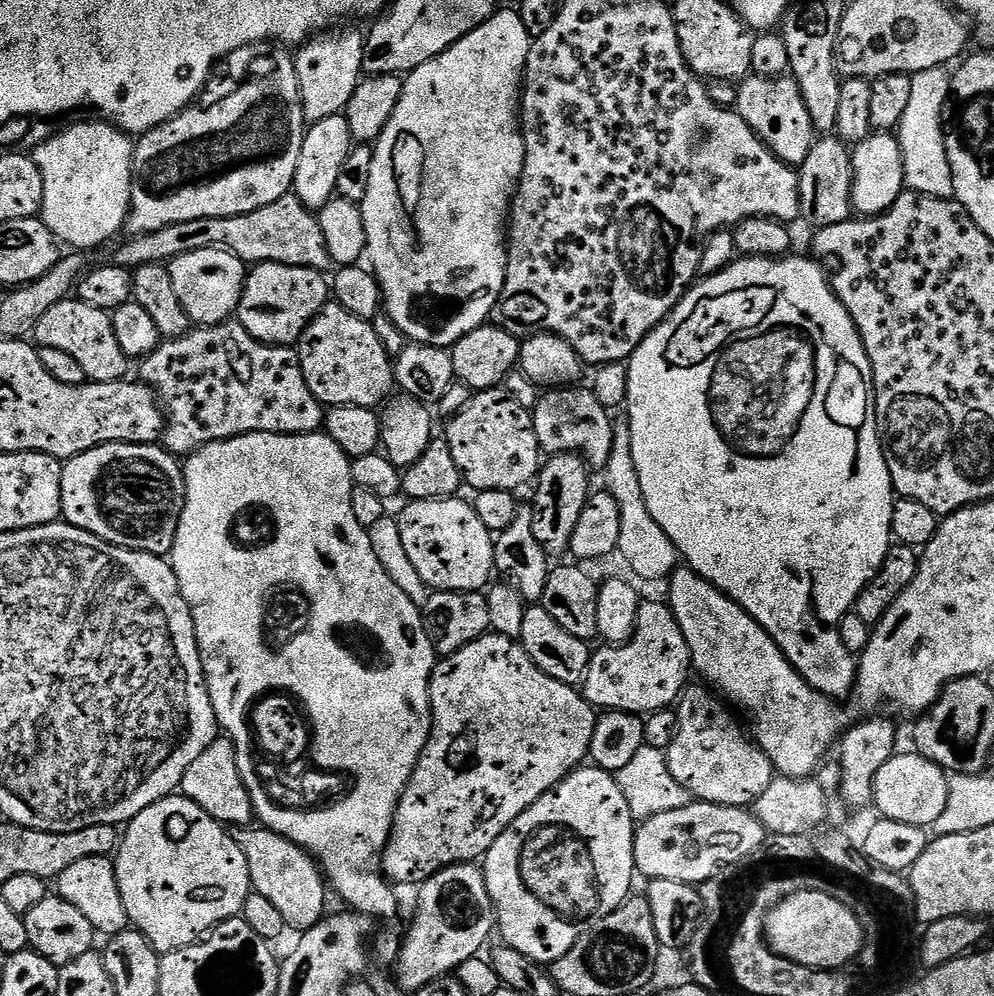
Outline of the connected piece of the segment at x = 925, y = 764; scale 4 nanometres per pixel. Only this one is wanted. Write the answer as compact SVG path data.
M915 750L903 752L892 756L890 762L878 770L874 782L874 808L884 815L881 817L885 821L927 829L935 825L936 820L942 818L942 810L946 810L949 773Z

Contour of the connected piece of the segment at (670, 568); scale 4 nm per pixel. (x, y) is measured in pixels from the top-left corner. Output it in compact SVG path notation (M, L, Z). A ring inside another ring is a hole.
M620 415L612 421L614 446L610 450L610 462L602 470L603 487L612 495L614 502L618 502L618 514L622 514L622 531L618 533L618 556L628 563L629 570L633 572L631 575L637 581L664 582L676 571L682 557L674 542L670 542L666 530L662 530L658 522L654 522L654 514L650 514L650 509L646 506L642 481L638 478L638 466L634 466L634 454L630 446L630 422L627 415Z

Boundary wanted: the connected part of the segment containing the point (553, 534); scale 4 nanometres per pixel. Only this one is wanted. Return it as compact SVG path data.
M563 452L558 456L548 456L534 481L536 493L532 496L532 525L534 538L538 538L538 546L550 558L567 557L570 552L570 538L574 538L574 530L578 526L578 518L582 518L582 510L590 495L588 488L590 469L584 459L574 452Z

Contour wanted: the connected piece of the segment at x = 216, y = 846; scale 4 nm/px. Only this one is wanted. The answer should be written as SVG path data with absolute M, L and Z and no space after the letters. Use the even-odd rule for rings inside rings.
M183 794L163 796L158 802L146 806L146 810L142 810L142 814L138 814L133 820L128 821L126 831L128 833L125 836L123 833L122 839L118 844L118 851L114 856L118 890L122 894L122 906L126 906L129 925L135 931L141 932L152 943L156 952L161 954L173 952L179 948L185 948L197 943L205 939L208 933L222 922L235 920L243 913L246 898L253 891L251 876L247 868L246 854L235 844L231 831L225 825L218 823L213 816L206 814L206 810L199 808L193 800L188 800Z

